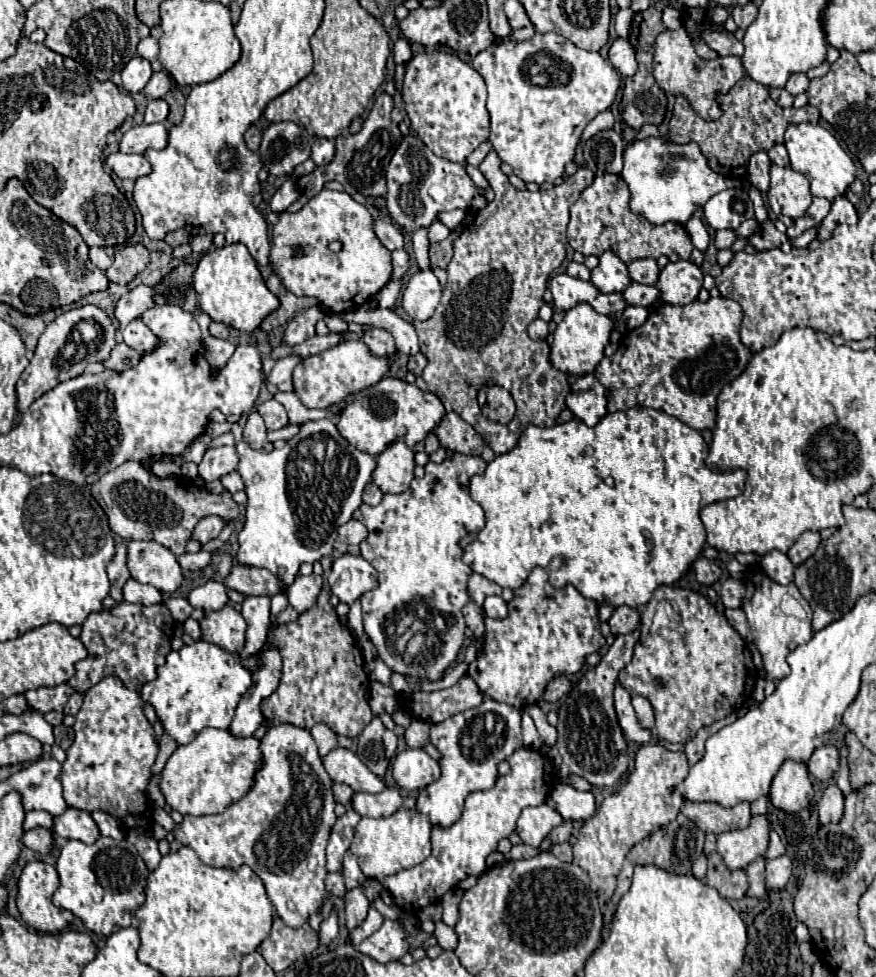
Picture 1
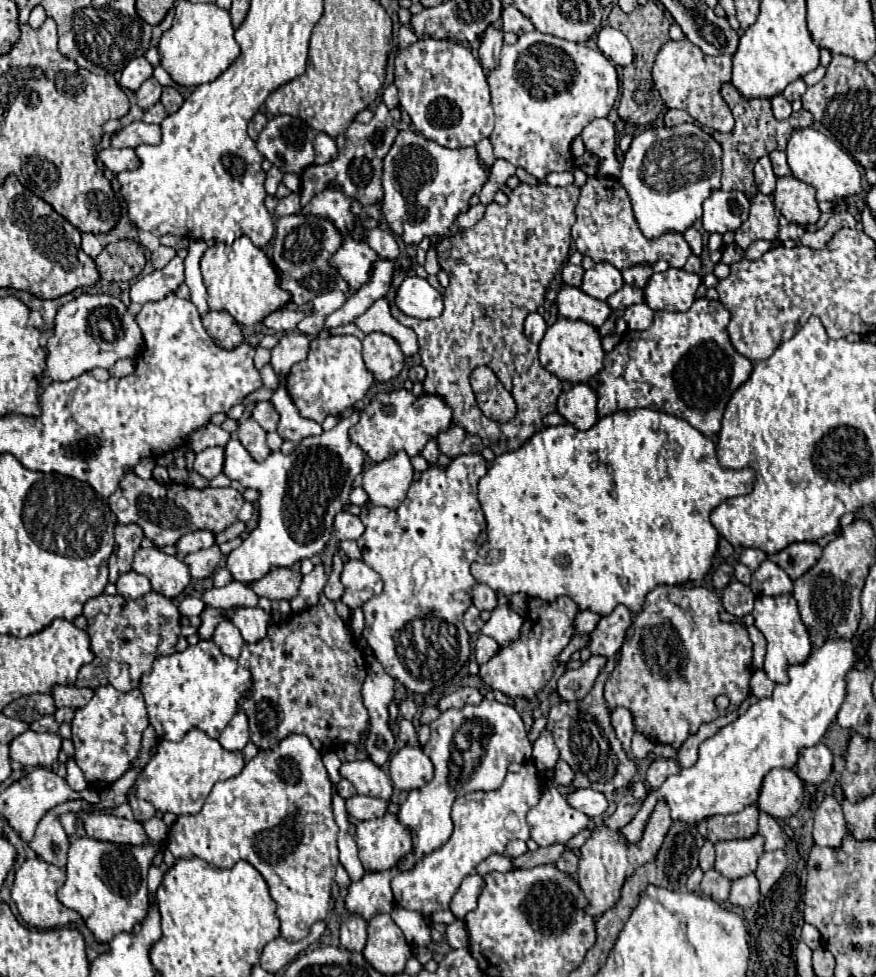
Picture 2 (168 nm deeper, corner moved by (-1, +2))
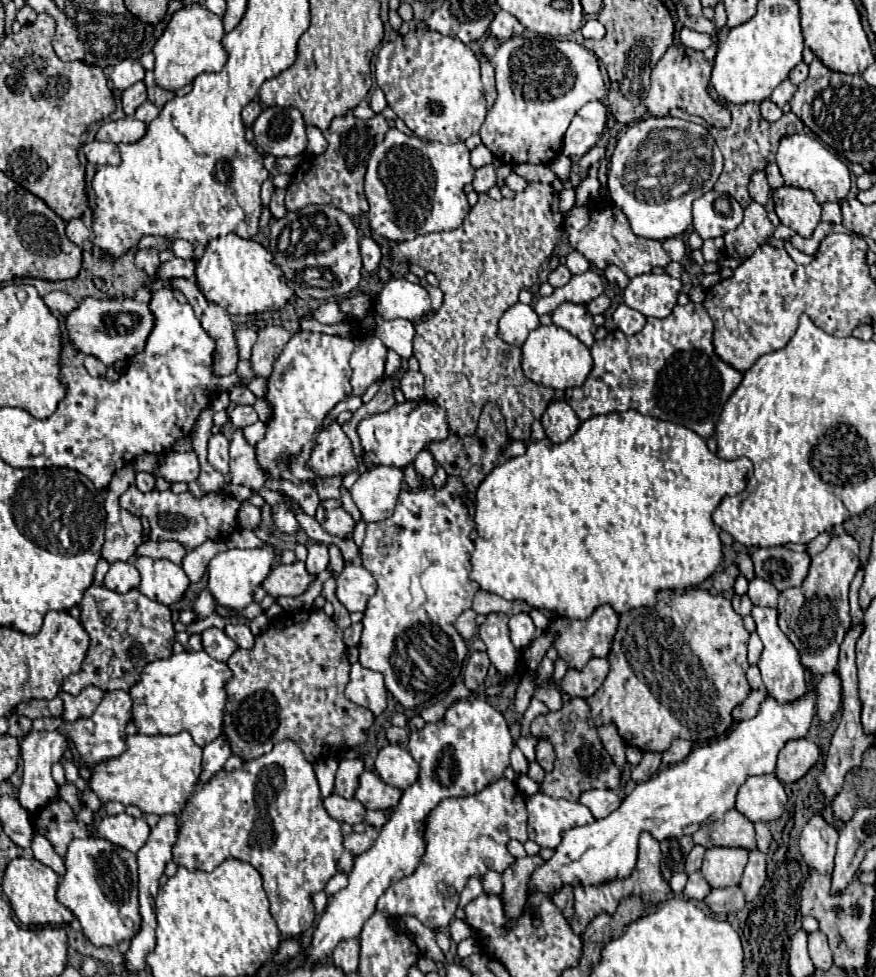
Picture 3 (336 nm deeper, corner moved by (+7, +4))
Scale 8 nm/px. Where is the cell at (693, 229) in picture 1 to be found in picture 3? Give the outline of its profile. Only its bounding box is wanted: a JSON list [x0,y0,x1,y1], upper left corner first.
[663,238,685,262]

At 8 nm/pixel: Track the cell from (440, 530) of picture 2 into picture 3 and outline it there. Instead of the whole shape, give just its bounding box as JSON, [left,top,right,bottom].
[359,478,479,710]

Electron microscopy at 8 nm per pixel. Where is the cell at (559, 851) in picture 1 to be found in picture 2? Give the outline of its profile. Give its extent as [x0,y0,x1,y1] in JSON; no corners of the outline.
[557,850,577,874]

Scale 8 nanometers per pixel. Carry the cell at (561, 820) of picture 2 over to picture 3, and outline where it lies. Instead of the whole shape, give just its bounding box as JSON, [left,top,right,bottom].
[525,792,595,848]

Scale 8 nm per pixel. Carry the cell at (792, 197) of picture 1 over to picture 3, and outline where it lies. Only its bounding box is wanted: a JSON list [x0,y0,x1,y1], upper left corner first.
[773,186,821,238]

